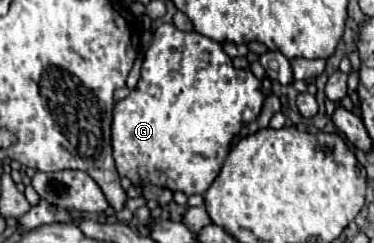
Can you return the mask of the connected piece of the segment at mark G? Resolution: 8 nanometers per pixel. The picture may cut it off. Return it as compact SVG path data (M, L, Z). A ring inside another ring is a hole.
M162 23L154 31L154 41L144 57L136 89L114 105L112 149L120 177L128 177L138 187L152 183L164 185L170 191L184 191L186 195L204 195L218 177L240 129L258 117L264 103L260 87L260 79L250 69L236 69L232 65L220 43L194 31L184 33L172 23Z

